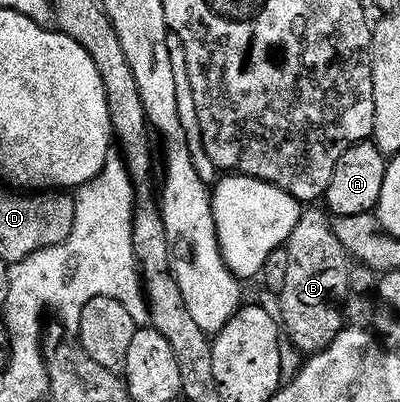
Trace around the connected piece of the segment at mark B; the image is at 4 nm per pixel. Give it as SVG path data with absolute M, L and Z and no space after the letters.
M318 208L303 209L300 220L285 245L289 261L288 276L284 276L280 291L280 322L284 327L285 337L295 349L306 356L318 354L326 346L330 346L332 340L343 330L344 303L350 293L352 273L351 259L334 235L331 215L325 209L314 209Z

